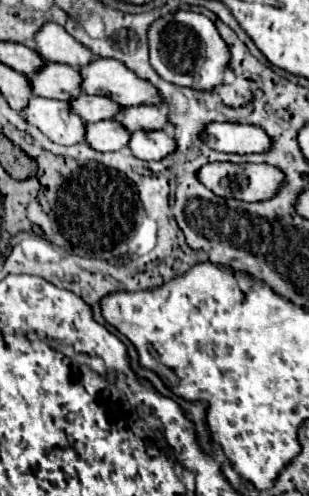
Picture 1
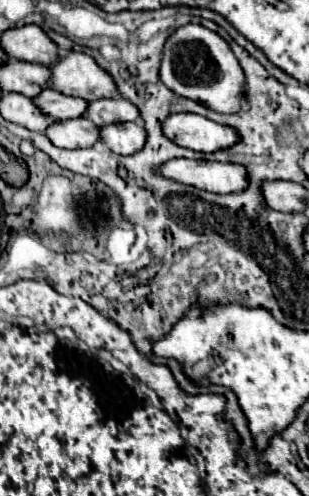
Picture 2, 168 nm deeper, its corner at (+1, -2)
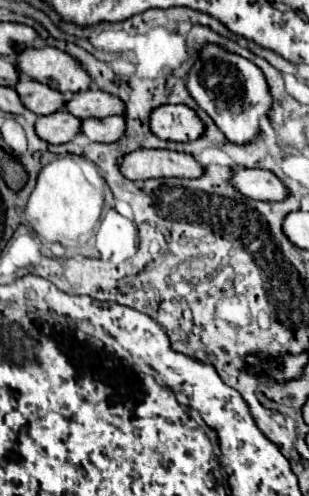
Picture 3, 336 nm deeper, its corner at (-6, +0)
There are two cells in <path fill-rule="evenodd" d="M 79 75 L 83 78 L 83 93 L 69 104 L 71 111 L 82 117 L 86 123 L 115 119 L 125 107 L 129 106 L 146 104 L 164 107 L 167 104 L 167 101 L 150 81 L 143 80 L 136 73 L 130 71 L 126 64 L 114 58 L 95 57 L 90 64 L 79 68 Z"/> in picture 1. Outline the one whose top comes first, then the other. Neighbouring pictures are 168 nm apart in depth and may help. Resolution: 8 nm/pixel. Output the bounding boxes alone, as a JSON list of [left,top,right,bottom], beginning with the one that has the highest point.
[[79,57,167,106],[69,93,125,123]]

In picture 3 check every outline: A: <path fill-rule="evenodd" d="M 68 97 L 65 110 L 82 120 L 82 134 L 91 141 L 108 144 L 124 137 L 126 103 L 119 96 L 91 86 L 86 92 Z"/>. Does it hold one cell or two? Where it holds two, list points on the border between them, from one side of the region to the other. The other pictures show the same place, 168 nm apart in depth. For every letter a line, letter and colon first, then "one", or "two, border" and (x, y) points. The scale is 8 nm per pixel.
A: two, border (124, 116), (108, 115), (101, 118), (91, 117), (82, 120)

